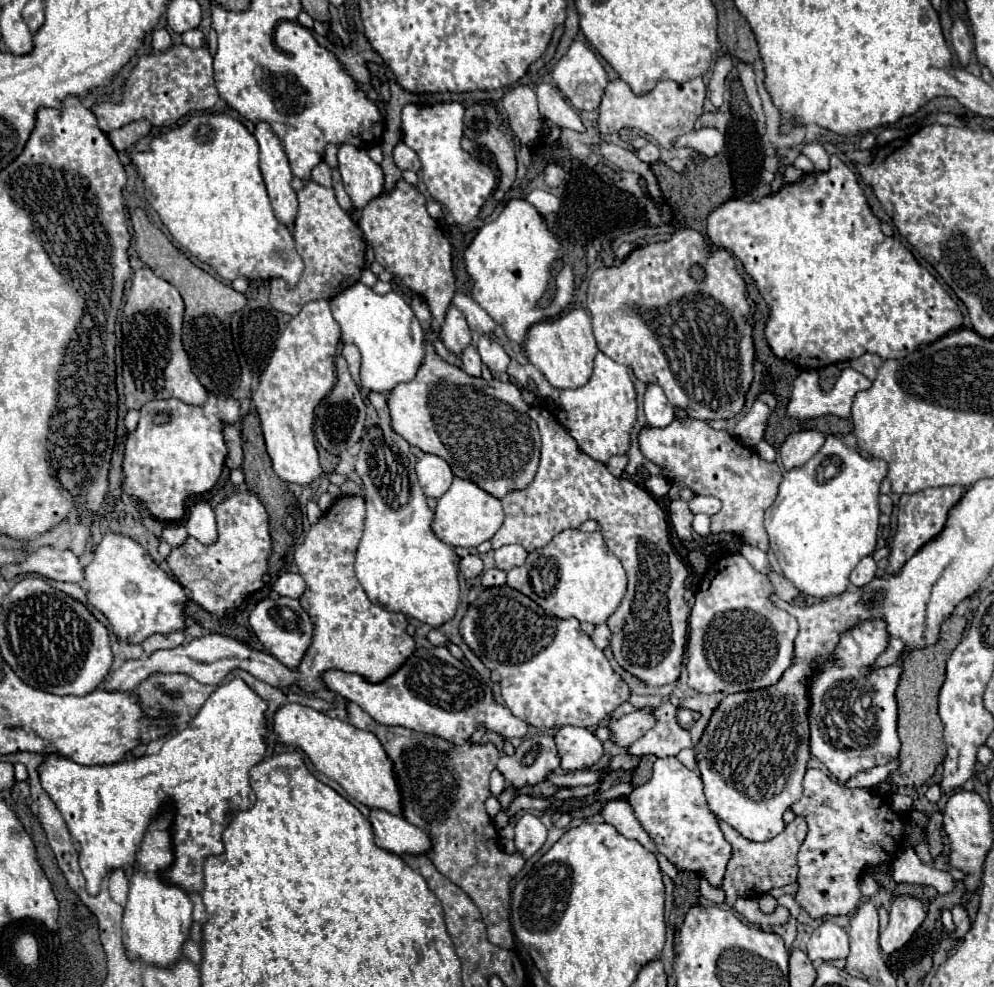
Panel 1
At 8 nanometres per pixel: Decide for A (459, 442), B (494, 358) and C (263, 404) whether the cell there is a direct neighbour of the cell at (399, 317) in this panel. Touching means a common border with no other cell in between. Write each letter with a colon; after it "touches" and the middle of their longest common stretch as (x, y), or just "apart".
A: touches (416, 372)
B: apart
C: touches (335, 319)

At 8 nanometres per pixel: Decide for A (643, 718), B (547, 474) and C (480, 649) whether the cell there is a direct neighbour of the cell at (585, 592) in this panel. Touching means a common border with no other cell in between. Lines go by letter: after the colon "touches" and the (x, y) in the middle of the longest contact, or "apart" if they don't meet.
A: apart
B: touches (622, 567)
C: touches (540, 605)

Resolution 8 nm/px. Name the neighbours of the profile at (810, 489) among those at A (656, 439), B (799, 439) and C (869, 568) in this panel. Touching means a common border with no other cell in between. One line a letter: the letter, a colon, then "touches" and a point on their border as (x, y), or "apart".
A: touches (772, 502)
B: touches (809, 459)
C: touches (855, 567)

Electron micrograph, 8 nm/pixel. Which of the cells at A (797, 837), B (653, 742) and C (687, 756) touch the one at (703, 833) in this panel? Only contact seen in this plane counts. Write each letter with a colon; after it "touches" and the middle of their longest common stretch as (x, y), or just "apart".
A: touches (731, 852)
B: touches (667, 757)
C: touches (685, 765)

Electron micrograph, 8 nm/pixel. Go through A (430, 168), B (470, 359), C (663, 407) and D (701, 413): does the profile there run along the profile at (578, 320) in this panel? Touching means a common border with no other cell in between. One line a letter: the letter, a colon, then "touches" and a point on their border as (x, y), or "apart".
A: apart
B: apart
C: apart
D: touches (591, 328)

